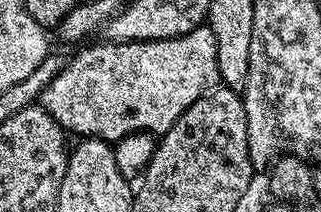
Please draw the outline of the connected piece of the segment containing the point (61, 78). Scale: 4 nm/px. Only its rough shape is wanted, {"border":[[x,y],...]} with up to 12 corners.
{"border":[[208,25],[79,46],[40,106],[74,137],[161,137],[219,82]]}

